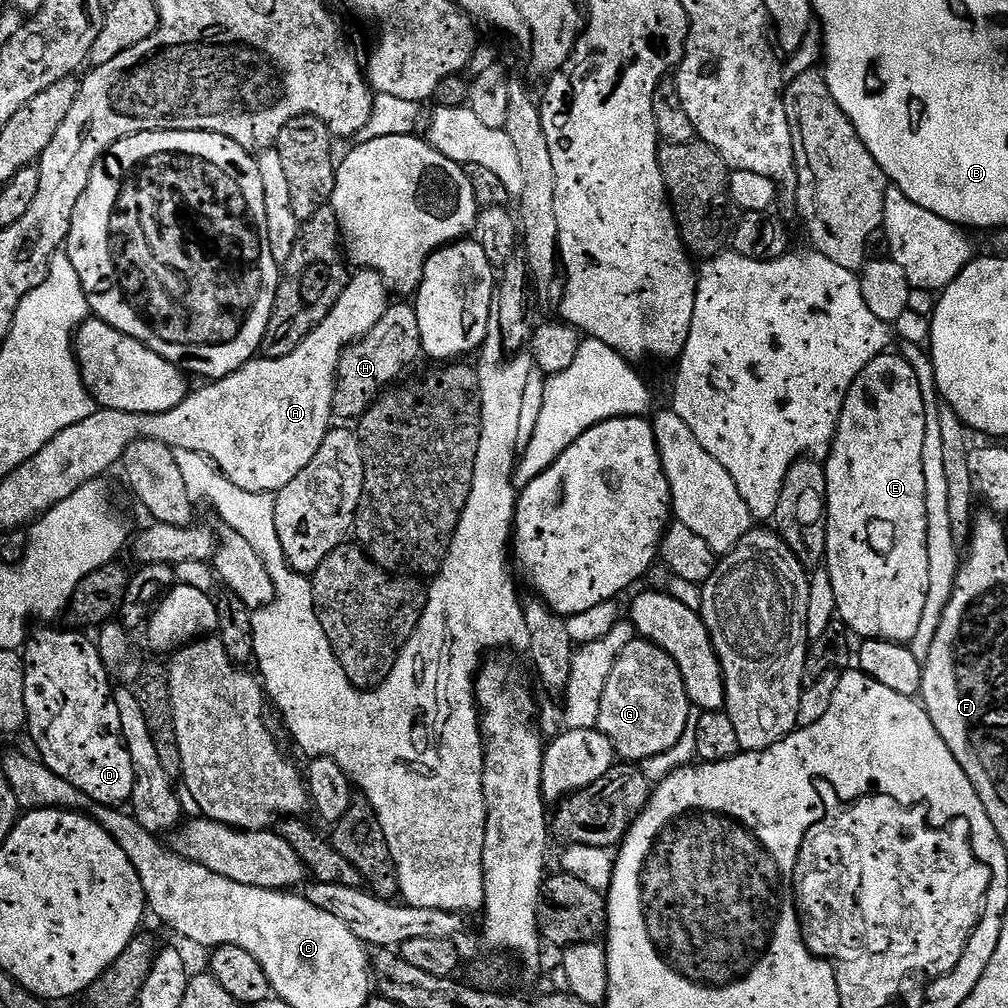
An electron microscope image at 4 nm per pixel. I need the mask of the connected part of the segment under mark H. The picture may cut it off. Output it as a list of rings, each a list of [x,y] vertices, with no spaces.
[[[393,303],[386,310],[382,322],[378,322],[378,326],[370,330],[370,334],[366,334],[355,344],[349,344],[340,355],[332,403],[333,413],[339,419],[341,416],[344,419],[341,421],[344,422],[352,422],[363,416],[367,408],[372,406],[373,400],[389,386],[395,385],[405,375],[403,372],[416,359],[421,359],[421,356],[418,314],[415,307],[411,303]]]

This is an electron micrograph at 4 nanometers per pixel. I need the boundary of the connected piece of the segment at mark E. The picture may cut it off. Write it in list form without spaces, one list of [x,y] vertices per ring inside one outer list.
[[[899,354],[875,356],[858,374],[846,394],[846,402],[836,423],[836,436],[832,448],[823,461],[826,474],[826,498],[828,499],[828,522],[824,559],[829,572],[830,583],[837,600],[836,611],[849,633],[857,632],[864,640],[889,640],[895,644],[907,645],[922,622],[922,609],[926,607],[926,590],[930,587],[930,554],[926,554],[926,474],[922,474],[922,442],[926,439],[926,406],[923,405],[922,391],[918,377],[910,368],[909,362]]]

